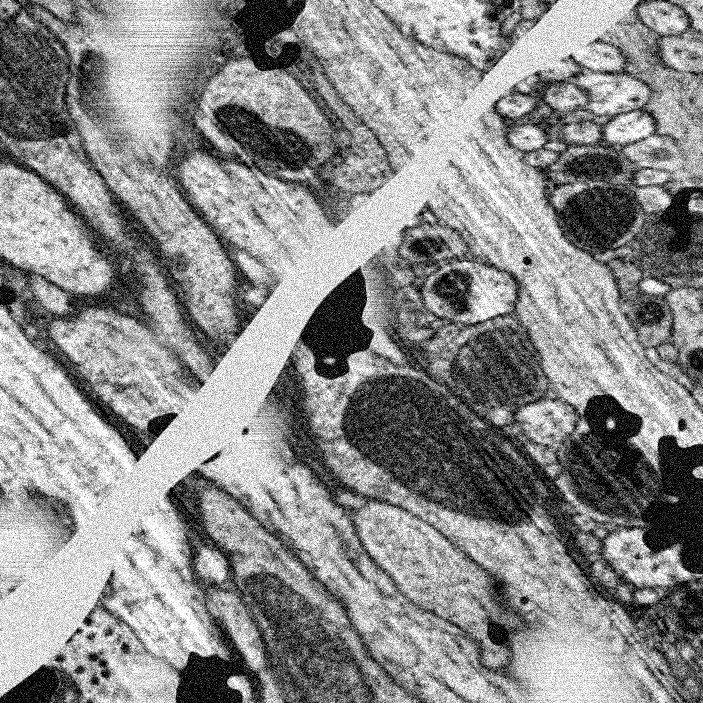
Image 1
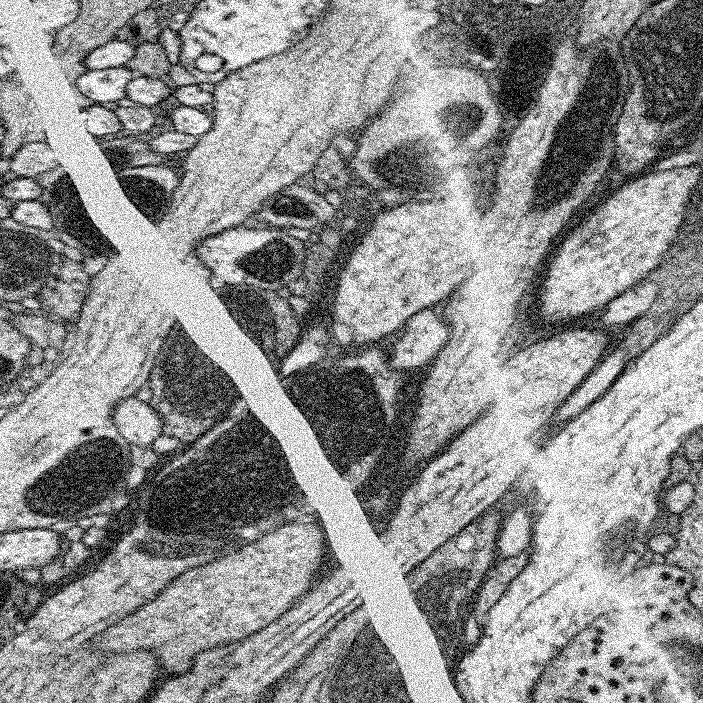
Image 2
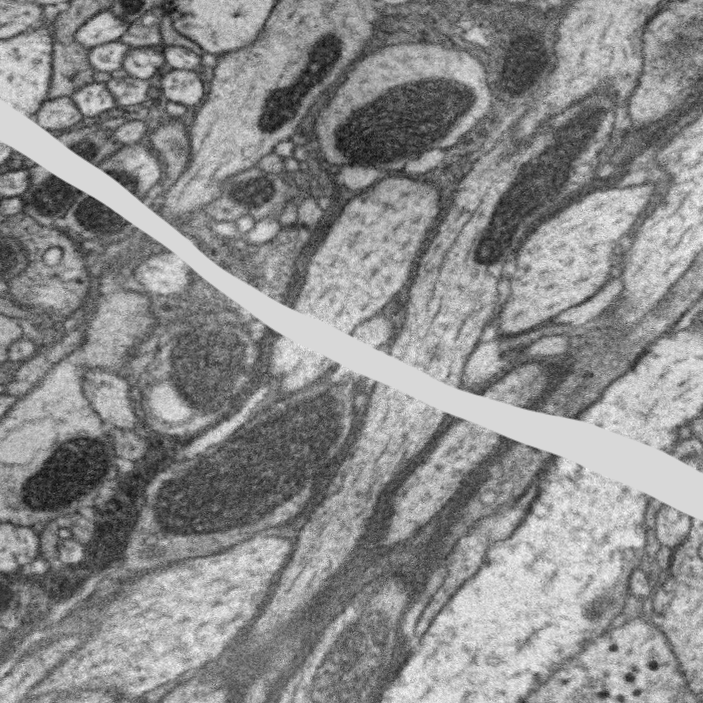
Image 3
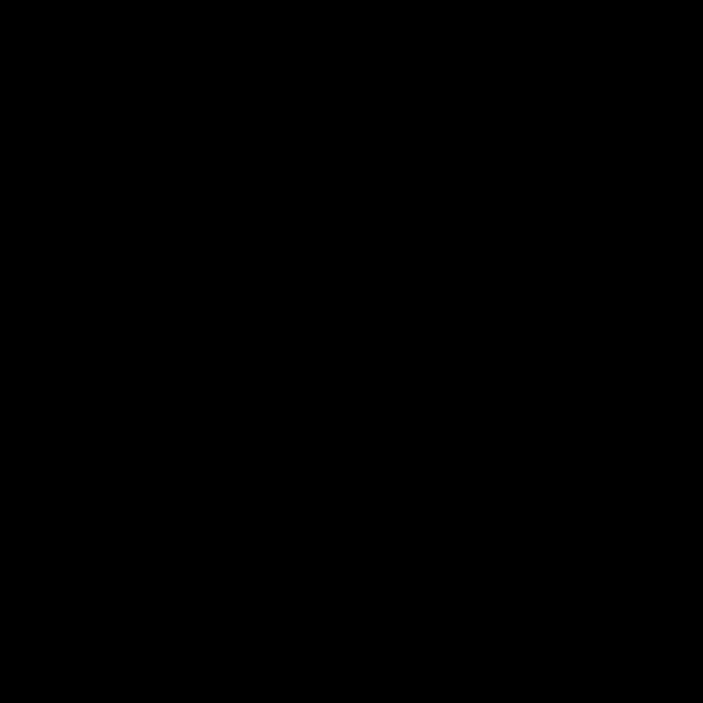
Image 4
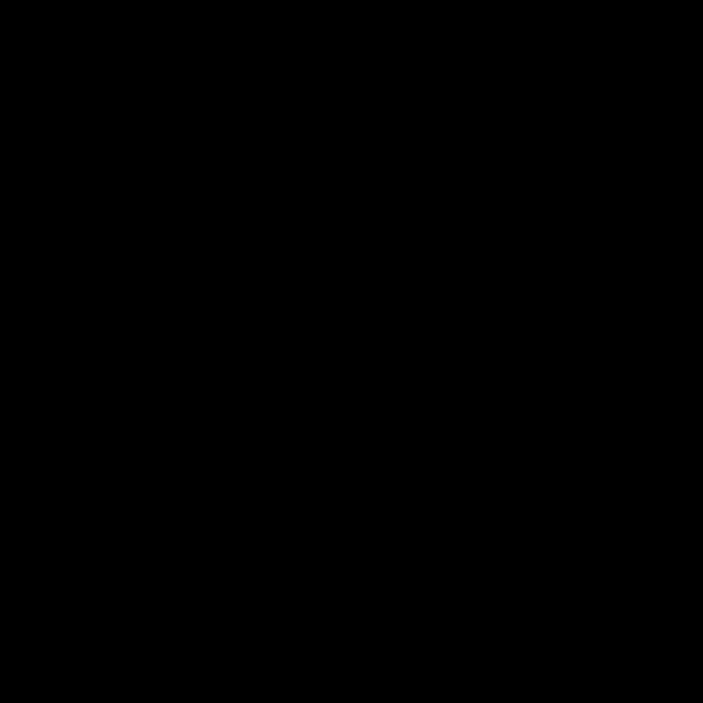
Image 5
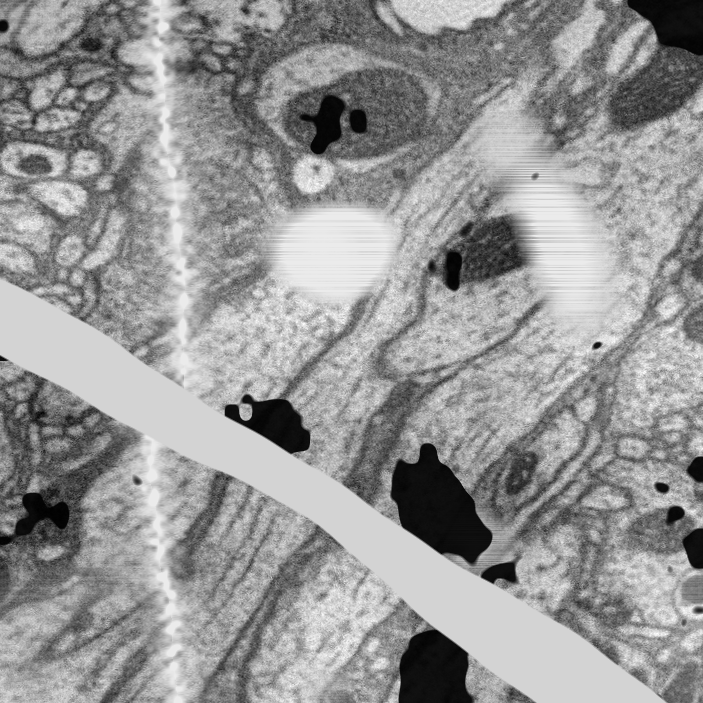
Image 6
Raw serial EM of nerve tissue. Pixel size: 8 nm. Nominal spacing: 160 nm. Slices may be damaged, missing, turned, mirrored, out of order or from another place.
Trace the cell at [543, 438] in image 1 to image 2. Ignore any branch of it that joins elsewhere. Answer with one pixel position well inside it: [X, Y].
[142, 426]

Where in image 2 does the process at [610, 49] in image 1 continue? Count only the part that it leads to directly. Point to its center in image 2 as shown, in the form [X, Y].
[117, 54]

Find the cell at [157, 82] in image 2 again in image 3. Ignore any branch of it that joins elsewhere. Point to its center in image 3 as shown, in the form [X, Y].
[145, 63]

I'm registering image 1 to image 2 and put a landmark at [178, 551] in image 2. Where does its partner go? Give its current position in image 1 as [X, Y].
[517, 547]

